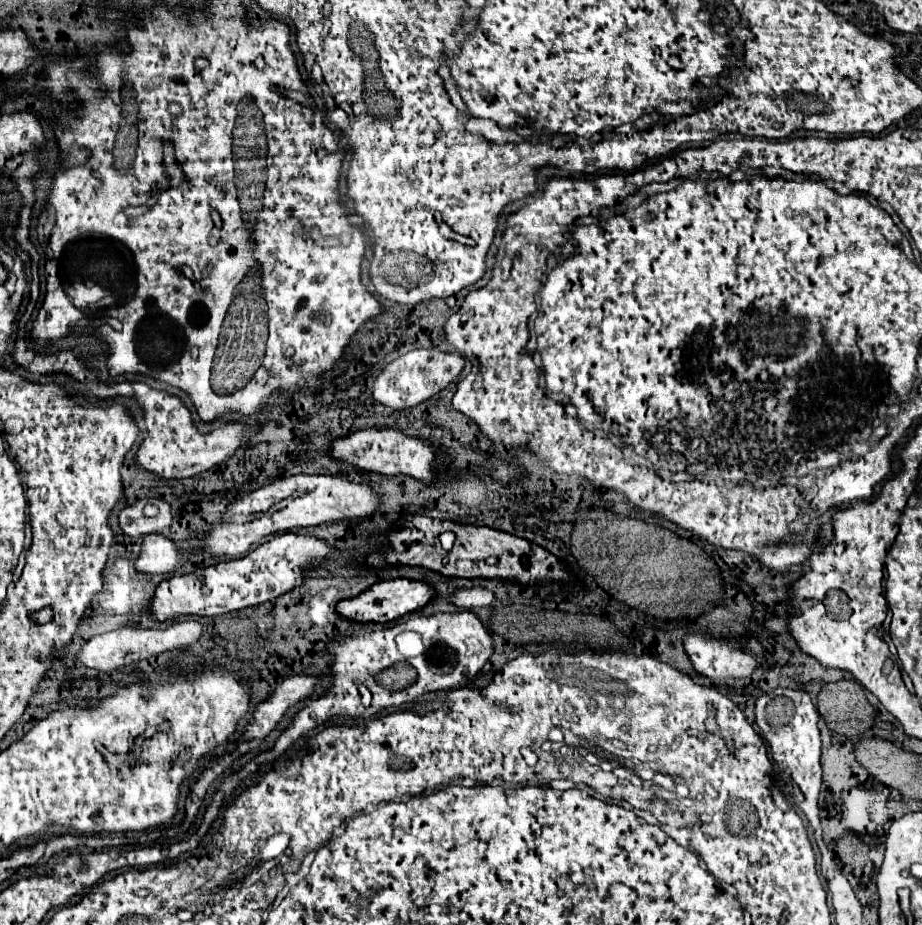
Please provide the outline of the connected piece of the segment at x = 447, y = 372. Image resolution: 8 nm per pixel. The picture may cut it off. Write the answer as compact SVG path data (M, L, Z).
M414 349L396 361L392 361L374 381L374 399L392 409L416 407L432 395L446 389L464 369L464 357L460 353L444 353L438 349Z

